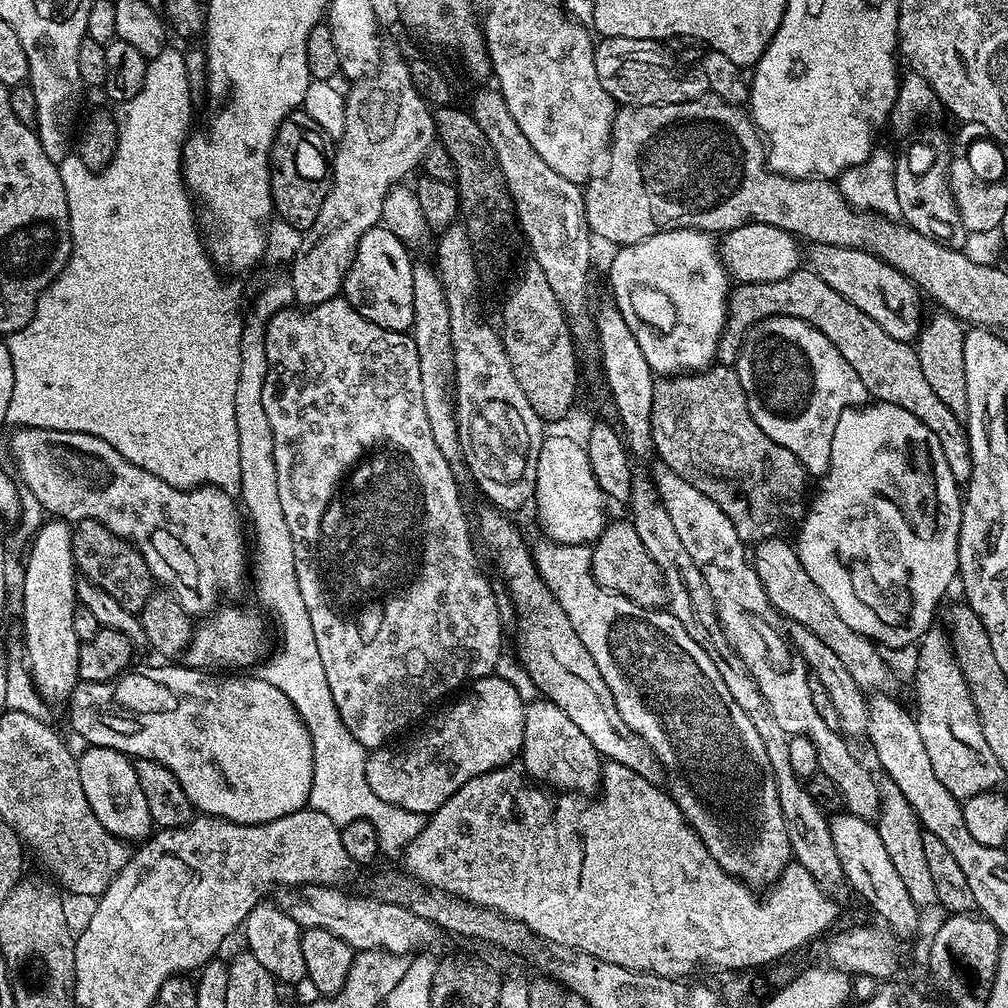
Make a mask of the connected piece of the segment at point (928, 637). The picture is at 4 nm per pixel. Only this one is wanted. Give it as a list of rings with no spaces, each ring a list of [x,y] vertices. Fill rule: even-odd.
[[[933,626],[920,637],[918,647],[918,666],[914,683],[916,683],[916,708],[914,715],[918,734],[926,746],[926,755],[938,782],[950,790],[957,800],[963,802],[971,796],[999,789],[1006,780],[998,758],[990,750],[986,737],[982,734],[982,722],[978,722],[978,710],[974,699],[966,686],[959,666],[952,654],[952,646],[947,631],[943,627]]]

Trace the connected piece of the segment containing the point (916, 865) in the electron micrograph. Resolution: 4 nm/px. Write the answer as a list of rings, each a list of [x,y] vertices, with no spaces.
[[[887,778],[879,781],[880,786],[880,814],[874,823],[878,834],[882,838],[882,846],[886,846],[886,854],[890,854],[890,862],[897,872],[898,878],[902,878],[906,886],[906,894],[916,903],[917,908],[927,909],[927,904],[937,903],[936,887],[930,878],[930,869],[926,867],[926,854],[922,851],[920,834],[922,825],[916,816],[916,811],[906,802],[906,794],[894,786],[894,782]]]

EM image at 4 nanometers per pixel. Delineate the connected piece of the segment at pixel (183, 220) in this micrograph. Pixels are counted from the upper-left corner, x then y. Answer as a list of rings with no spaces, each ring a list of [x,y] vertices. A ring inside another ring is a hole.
[[[165,46],[157,56],[148,60],[144,85],[138,90],[138,94],[123,101],[119,105],[120,112],[115,113],[117,141],[111,160],[99,170],[89,168],[76,154],[70,154],[66,159],[59,161],[62,186],[66,190],[66,202],[70,210],[72,253],[68,264],[36,300],[36,309],[29,324],[7,337],[6,343],[14,370],[14,390],[8,407],[7,423],[16,428],[53,428],[90,434],[94,438],[102,438],[107,444],[114,446],[114,450],[118,450],[122,458],[162,478],[162,482],[170,486],[211,486],[221,488],[229,494],[236,494],[240,491],[241,467],[237,423],[234,418],[234,394],[237,393],[238,372],[241,369],[245,317],[242,310],[240,312],[239,290],[232,284],[223,284],[220,281],[221,273],[202,243],[201,231],[199,234],[196,230],[198,222],[192,218],[193,201],[182,179],[182,145],[190,132],[188,122],[192,118],[192,107],[194,101],[187,81],[184,52],[172,46]]]

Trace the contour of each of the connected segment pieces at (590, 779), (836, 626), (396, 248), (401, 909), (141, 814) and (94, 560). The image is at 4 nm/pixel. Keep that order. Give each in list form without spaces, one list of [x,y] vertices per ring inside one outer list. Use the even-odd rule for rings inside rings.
[[[529,699],[524,710],[524,737],[519,754],[519,759],[524,760],[523,771],[533,781],[543,782],[552,790],[575,790],[580,794],[595,793],[592,791],[595,788],[597,791],[602,780],[600,753],[594,750],[594,746],[590,746],[590,738],[586,738],[586,734],[582,734],[582,730],[578,730],[578,726],[574,726],[570,718],[566,718],[566,710],[558,707],[553,700],[535,699]]]
[[[769,538],[755,545],[756,553],[750,556],[750,563],[755,568],[762,586],[766,590],[766,598],[776,607],[781,617],[806,626],[817,638],[822,638],[834,654],[838,654],[842,666],[845,664],[872,664],[872,660],[882,654],[881,649],[873,641],[867,640],[862,634],[850,630],[842,618],[838,618],[838,610],[830,606],[826,594],[814,586],[814,578],[806,574],[802,562],[798,558],[795,547],[784,538]]]
[[[377,226],[366,230],[356,243],[352,264],[344,279],[343,299],[348,301],[362,318],[382,326],[386,330],[407,333],[414,322],[413,258],[408,257],[410,248],[390,230]]]
[[[301,884],[299,886],[288,886],[283,889],[284,892],[278,899],[280,911],[290,914],[294,922],[298,922],[300,929],[321,928],[346,942],[356,952],[365,952],[380,948],[383,952],[393,952],[399,956],[408,956],[409,954],[420,954],[436,940],[438,928],[426,918],[419,917],[418,914],[404,904],[395,904],[384,899],[374,900],[370,896],[347,896],[345,889],[331,884]]]
[[[90,746],[84,751],[77,759],[80,784],[98,822],[102,822],[106,830],[125,842],[145,839],[154,825],[131,757],[110,747]]]
[[[93,520],[75,521],[72,528],[72,559],[76,561],[79,575],[83,579],[106,590],[106,594],[110,594],[118,606],[131,612],[138,614],[154,591],[152,572],[131,540],[115,536],[106,526]]]

